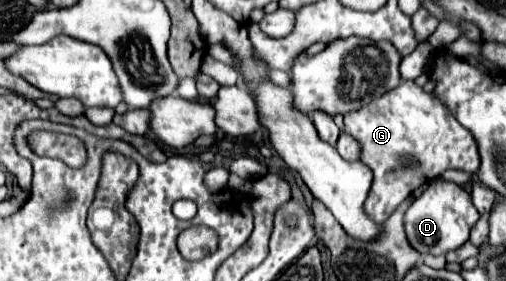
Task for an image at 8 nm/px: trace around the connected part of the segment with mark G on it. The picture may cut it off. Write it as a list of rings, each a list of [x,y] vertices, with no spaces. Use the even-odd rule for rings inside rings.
[[[403,81],[393,91],[381,95],[379,99],[373,99],[373,103],[369,103],[367,107],[347,113],[345,115],[345,131],[357,139],[357,143],[361,145],[359,161],[363,161],[375,175],[373,187],[365,201],[365,215],[369,219],[373,219],[375,223],[385,223],[389,219],[389,215],[399,207],[401,201],[405,201],[423,183],[441,177],[443,171],[461,169],[461,171],[467,171],[473,175],[479,169],[479,151],[477,151],[473,135],[465,127],[461,127],[461,123],[457,123],[457,119],[453,119],[453,115],[449,115],[449,111],[445,109],[445,105],[439,99],[433,99],[431,93],[425,93],[413,81]],[[407,153],[417,159],[417,165],[405,169],[399,163],[399,157],[407,155]]]

